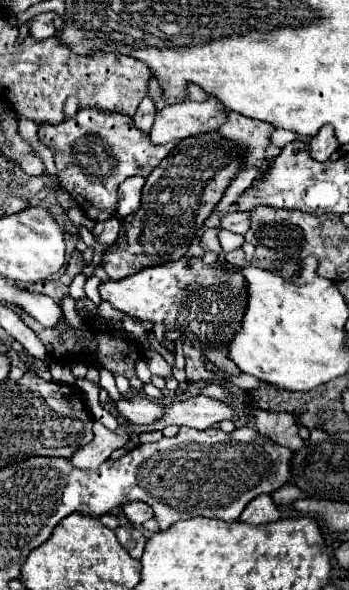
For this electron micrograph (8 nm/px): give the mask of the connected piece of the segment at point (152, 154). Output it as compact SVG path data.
M80 109L74 117L66 117L58 125L42 123L38 139L54 153L54 163L64 191L74 197L80 209L92 221L106 221L116 215L118 187L126 177L148 177L152 169L174 149L174 145L152 145L148 135L140 133L130 117L108 113L102 109Z

